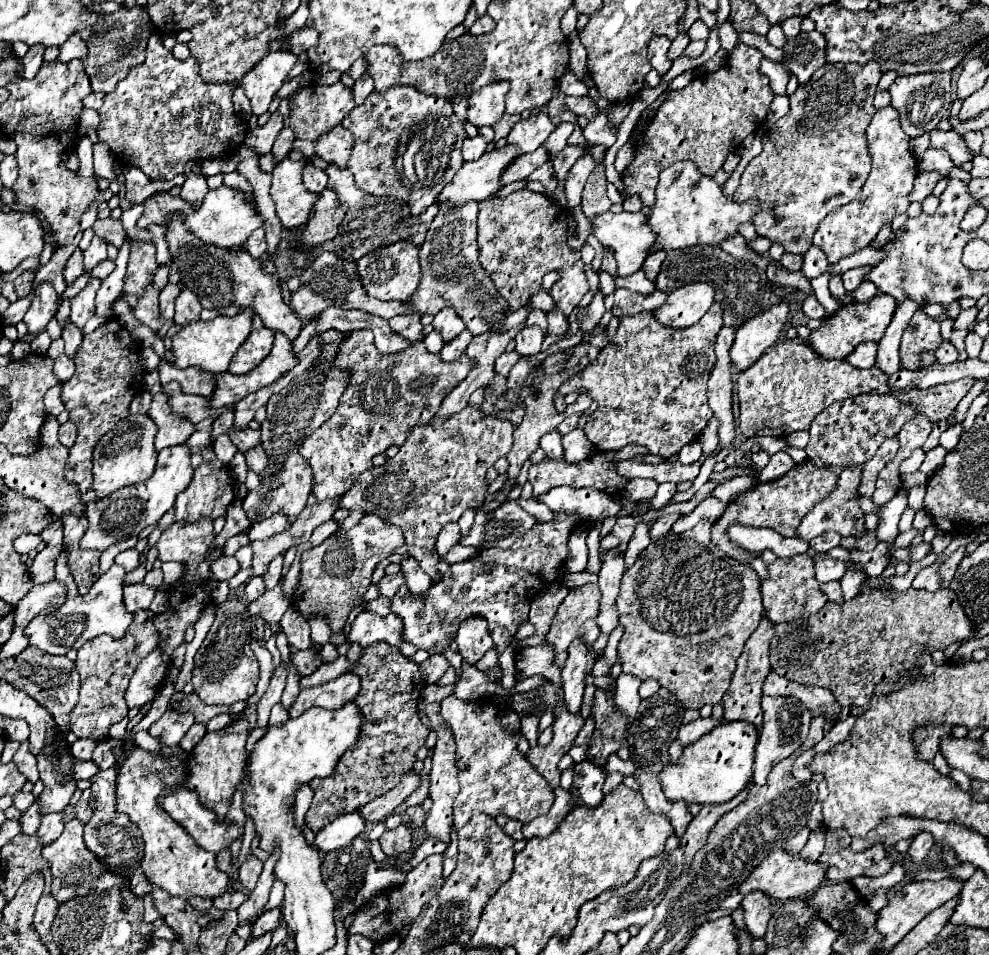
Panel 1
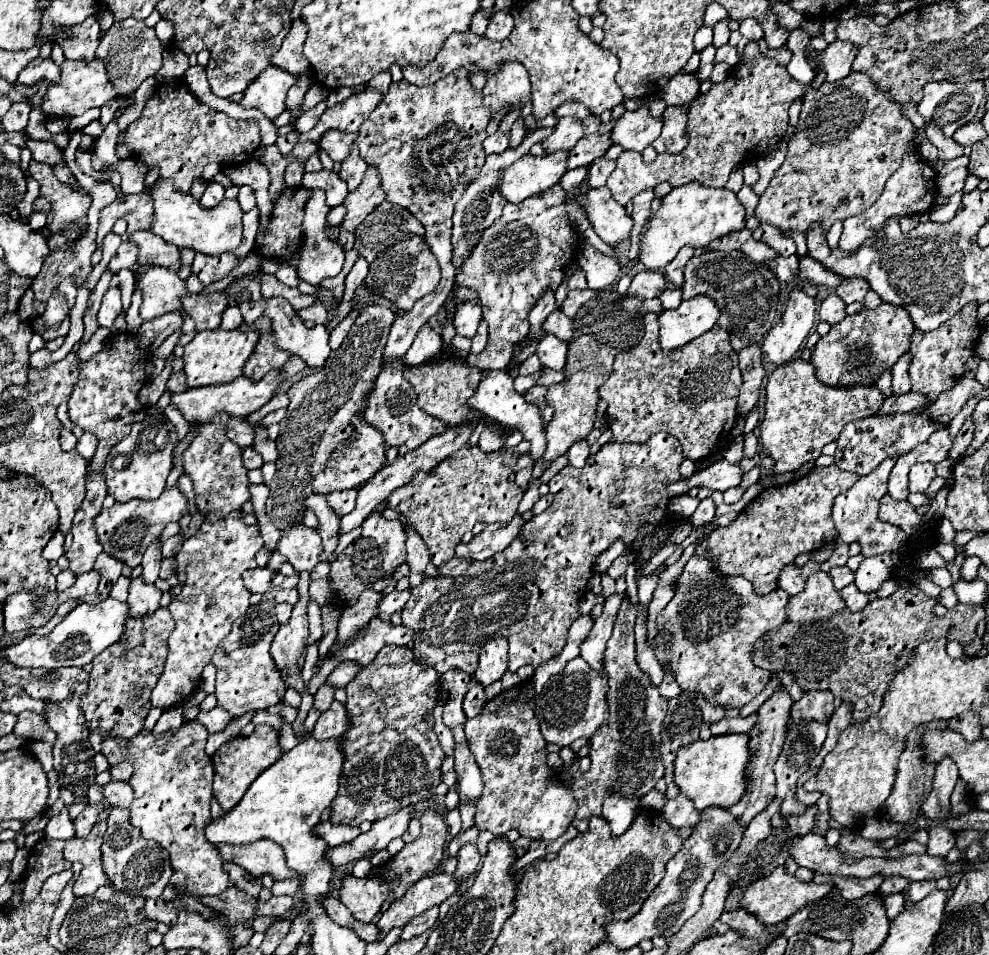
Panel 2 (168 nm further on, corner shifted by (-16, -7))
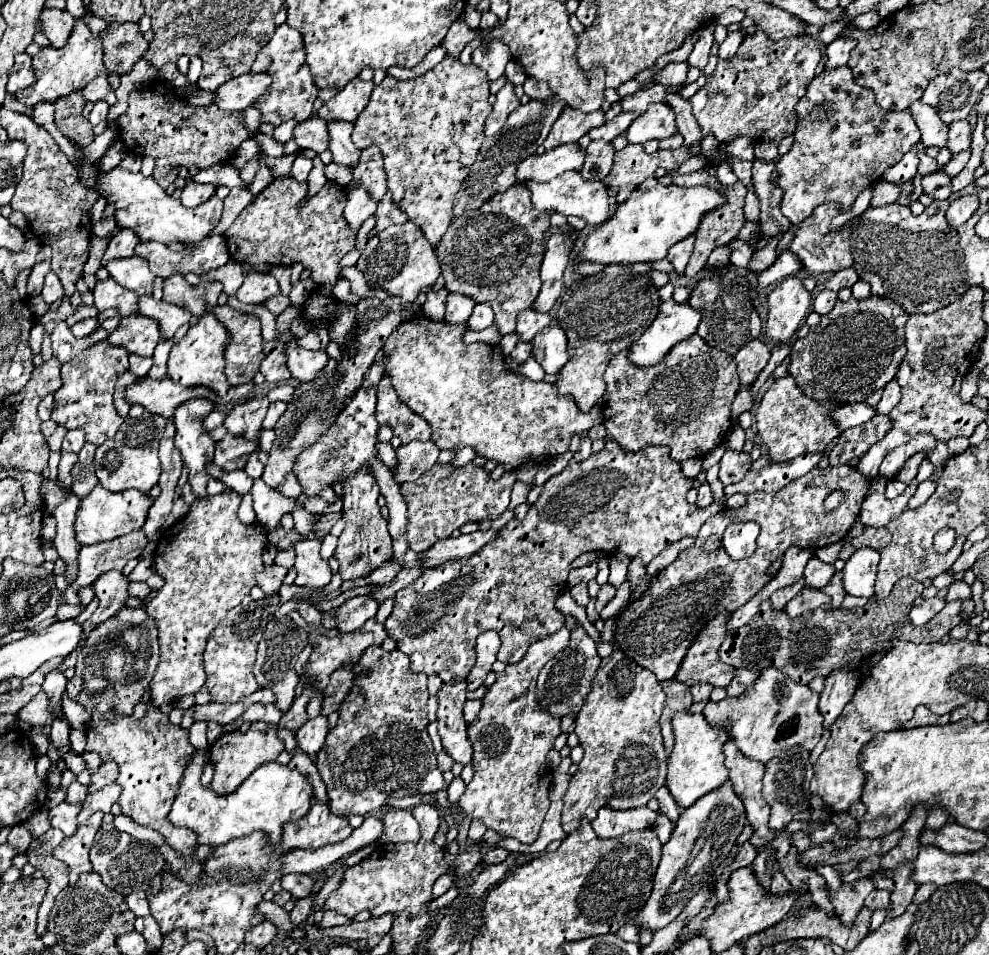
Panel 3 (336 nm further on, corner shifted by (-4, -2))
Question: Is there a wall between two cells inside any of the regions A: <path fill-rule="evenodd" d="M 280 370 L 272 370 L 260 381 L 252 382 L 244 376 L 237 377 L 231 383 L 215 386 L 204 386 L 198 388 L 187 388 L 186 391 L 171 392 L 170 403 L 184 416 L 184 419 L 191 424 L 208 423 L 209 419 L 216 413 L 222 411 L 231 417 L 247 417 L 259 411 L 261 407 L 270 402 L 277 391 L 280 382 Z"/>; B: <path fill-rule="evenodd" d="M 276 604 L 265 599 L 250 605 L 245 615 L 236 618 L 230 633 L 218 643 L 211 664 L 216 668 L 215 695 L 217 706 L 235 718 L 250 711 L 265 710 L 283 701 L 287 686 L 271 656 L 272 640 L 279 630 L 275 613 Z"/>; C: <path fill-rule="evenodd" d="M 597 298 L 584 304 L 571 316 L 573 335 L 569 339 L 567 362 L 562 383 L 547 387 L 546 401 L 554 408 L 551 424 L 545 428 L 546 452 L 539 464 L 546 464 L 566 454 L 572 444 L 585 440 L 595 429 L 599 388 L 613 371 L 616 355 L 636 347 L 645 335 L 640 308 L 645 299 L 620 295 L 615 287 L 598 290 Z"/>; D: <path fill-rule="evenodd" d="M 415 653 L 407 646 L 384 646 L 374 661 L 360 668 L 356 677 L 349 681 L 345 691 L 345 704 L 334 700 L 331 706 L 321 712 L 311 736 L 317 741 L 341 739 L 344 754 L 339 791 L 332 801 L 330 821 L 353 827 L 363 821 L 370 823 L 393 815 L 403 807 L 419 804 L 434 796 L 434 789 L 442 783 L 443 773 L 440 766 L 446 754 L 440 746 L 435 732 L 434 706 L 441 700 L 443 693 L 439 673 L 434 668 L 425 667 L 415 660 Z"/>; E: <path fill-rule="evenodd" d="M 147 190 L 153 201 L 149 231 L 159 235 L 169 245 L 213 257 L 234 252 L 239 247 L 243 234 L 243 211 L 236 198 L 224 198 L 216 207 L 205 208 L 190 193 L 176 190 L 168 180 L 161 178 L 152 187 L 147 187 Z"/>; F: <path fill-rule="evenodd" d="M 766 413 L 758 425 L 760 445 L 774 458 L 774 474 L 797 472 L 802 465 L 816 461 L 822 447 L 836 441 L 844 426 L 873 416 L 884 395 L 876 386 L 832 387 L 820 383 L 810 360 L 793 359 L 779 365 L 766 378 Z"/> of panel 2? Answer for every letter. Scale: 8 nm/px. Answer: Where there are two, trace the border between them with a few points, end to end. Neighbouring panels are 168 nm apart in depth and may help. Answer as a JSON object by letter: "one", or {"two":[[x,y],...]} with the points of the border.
{"A":"one","B":"one","C":"one","D":{"two":[[345,704],[347,726],[339,738]]},"E":"one","F":"one"}

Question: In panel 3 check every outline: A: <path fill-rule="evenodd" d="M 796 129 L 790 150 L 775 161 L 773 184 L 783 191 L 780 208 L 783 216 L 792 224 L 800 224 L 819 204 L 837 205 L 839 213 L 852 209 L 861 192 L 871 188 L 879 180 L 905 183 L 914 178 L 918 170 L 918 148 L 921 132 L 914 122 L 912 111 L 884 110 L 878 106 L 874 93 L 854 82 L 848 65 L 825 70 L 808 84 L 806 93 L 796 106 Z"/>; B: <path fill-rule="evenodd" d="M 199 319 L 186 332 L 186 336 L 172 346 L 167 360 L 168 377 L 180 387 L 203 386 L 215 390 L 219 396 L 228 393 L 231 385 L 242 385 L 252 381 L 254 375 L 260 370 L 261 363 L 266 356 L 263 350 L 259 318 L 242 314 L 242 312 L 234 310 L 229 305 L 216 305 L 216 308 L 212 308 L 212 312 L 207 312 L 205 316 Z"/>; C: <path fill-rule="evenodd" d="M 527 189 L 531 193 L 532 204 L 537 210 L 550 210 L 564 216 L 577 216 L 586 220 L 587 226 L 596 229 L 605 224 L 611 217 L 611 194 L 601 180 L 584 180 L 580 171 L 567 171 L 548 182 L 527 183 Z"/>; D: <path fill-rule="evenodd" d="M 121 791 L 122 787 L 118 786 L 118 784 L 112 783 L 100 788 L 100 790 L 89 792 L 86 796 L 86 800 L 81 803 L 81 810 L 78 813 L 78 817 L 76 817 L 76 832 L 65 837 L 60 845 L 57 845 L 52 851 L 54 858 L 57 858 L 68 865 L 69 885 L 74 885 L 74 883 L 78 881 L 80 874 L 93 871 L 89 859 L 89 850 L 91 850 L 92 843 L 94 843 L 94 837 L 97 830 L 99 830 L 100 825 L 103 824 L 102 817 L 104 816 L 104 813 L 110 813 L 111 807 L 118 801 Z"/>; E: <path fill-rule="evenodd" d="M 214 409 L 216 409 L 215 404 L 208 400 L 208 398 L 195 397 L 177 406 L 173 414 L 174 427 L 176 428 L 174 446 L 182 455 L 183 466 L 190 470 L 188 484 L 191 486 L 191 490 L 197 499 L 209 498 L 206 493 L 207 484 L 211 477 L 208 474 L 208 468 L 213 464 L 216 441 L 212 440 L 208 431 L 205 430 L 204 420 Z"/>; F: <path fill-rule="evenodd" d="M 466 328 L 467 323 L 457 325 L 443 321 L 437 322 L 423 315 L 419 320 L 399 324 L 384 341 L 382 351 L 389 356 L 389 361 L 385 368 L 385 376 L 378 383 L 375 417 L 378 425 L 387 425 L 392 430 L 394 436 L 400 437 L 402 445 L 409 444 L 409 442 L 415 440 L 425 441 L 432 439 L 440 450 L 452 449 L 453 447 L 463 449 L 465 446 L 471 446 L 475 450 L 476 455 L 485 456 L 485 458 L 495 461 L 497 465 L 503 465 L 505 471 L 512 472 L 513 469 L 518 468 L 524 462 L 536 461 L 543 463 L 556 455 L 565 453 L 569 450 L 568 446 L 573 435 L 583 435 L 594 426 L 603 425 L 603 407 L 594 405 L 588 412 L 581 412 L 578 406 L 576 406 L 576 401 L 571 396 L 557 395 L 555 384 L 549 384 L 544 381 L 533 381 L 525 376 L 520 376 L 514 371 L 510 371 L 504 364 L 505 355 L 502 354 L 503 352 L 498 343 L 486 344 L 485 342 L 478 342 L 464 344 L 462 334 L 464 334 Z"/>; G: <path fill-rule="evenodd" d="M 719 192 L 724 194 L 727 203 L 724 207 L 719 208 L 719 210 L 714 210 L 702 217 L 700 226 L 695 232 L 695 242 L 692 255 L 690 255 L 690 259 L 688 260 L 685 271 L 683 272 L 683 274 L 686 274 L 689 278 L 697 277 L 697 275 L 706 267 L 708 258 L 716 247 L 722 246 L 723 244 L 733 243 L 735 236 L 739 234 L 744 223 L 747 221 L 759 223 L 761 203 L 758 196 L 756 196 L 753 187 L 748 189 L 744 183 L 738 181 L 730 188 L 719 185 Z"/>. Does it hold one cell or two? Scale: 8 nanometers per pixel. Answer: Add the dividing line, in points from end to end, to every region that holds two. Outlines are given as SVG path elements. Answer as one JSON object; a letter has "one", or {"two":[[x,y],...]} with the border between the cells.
{"A":{"two":[[914,147],[892,165],[881,178]]},"B":{"two":[[212,311],[228,332],[229,340],[223,357],[225,376],[231,384]]},"C":"one","D":{"two":[[103,813],[100,810],[96,811],[83,824],[77,825]]},"E":"one","F":{"two":[[385,375],[389,377],[392,388],[397,396],[430,427],[431,438]]},"G":{"two":[[749,189],[744,194],[742,208],[743,217],[747,220]]}}

